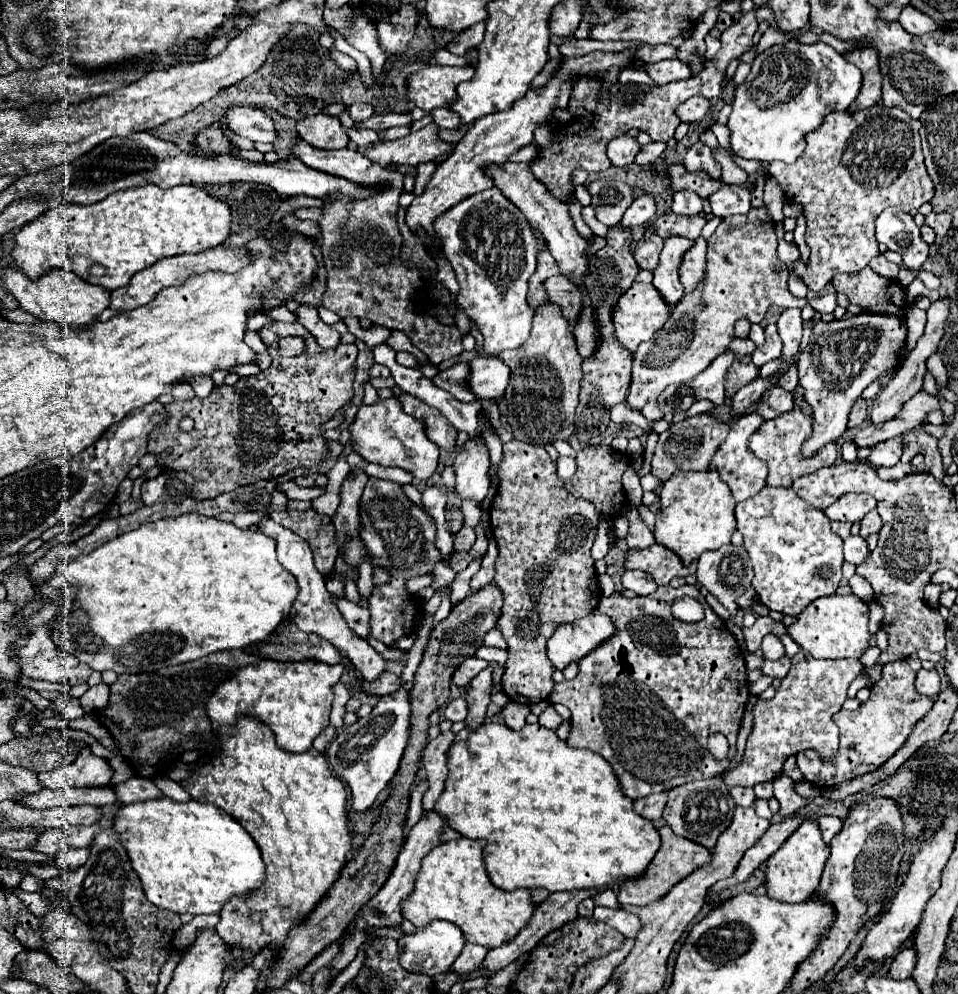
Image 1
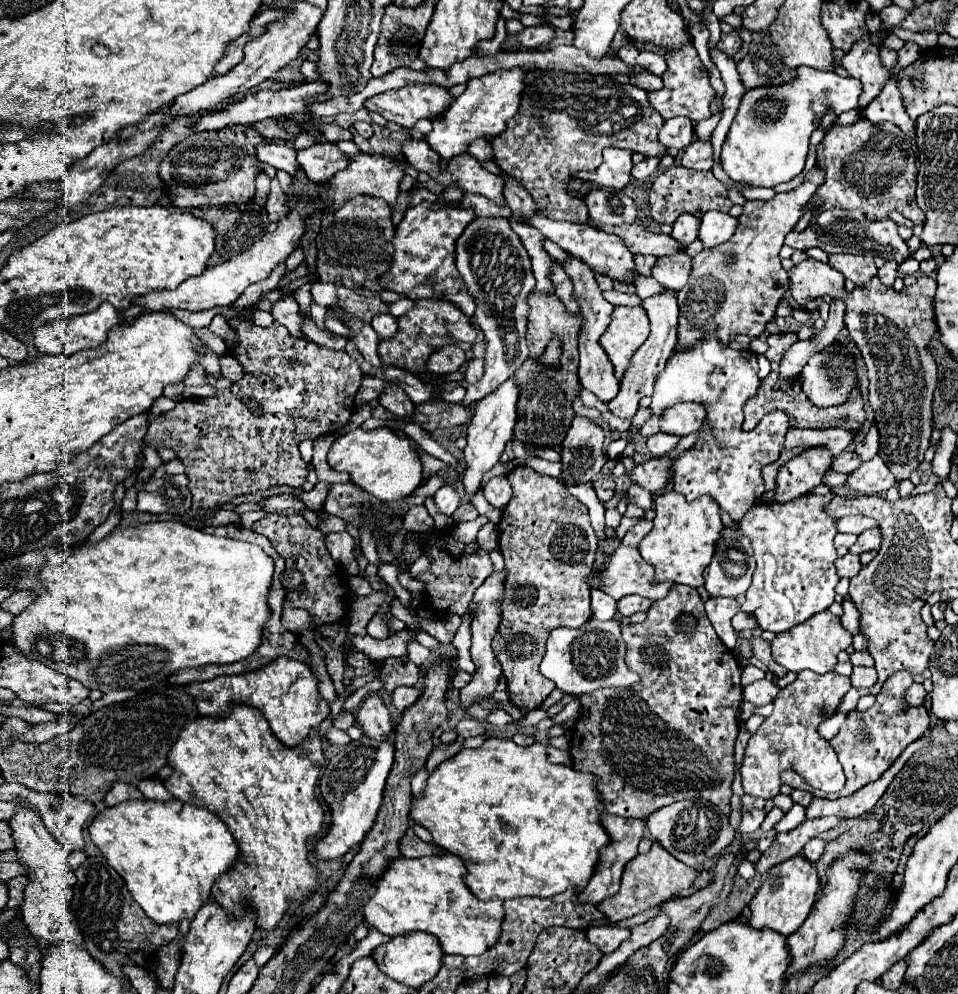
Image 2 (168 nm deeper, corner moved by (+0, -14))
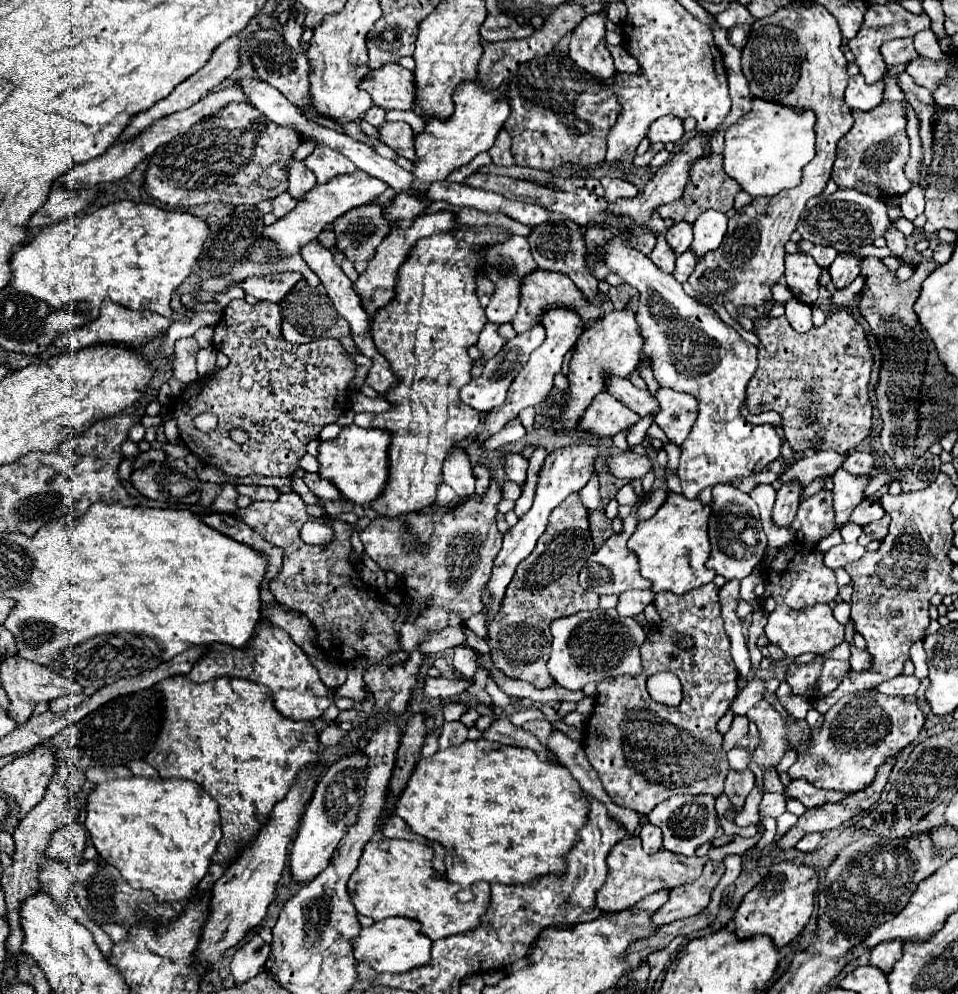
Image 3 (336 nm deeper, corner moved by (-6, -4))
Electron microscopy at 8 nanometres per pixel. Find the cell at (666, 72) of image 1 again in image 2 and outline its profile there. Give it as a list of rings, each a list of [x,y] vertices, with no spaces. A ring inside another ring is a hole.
[[[642,71],[642,73],[630,73],[630,83],[644,89],[644,91],[658,91],[662,87],[662,79],[648,73],[648,71]]]

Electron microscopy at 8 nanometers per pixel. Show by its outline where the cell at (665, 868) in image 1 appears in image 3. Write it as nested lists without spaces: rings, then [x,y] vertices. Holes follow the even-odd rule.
[[[636,835],[624,837],[610,851],[610,857],[608,857],[610,873],[608,873],[604,887],[596,895],[596,905],[600,907],[600,911],[606,911],[606,913],[624,911],[626,907],[632,907],[636,901],[640,901],[642,897],[650,895],[650,893],[656,893],[662,889],[674,889],[674,887],[694,881],[696,877],[702,875],[706,861],[708,861],[708,857],[696,857],[696,855],[684,857],[678,853],[670,853],[668,849],[660,849],[656,853],[646,853],[642,849],[640,837],[636,837]]]

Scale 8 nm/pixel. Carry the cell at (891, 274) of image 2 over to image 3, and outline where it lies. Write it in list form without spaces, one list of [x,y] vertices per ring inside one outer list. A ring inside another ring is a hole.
[[[890,227],[890,229],[886,231],[884,239],[886,239],[886,245],[888,245],[888,249],[892,251],[892,255],[894,255],[894,257],[902,257],[902,253],[906,251],[906,237],[904,237],[896,227]]]

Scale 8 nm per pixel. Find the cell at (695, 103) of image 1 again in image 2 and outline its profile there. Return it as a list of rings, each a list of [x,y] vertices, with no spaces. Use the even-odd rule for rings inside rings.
[[[674,117],[662,125],[658,133],[658,141],[664,147],[676,147],[678,151],[682,151],[692,143],[692,135],[694,135],[692,121],[684,117]]]

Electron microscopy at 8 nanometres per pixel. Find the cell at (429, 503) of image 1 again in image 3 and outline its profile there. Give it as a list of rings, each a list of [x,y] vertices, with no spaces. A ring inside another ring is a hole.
[[[456,451],[448,455],[442,467],[444,483],[450,485],[462,499],[468,499],[474,493],[474,473],[468,461],[468,455],[464,451]]]

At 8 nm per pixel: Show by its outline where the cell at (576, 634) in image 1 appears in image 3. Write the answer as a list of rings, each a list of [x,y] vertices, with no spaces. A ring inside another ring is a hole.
[[[616,609],[580,611],[570,617],[554,619],[552,625],[552,653],[548,671],[556,684],[573,691],[580,691],[588,683],[600,683],[606,677],[638,675],[642,673],[640,645],[646,635],[634,617],[622,617]]]

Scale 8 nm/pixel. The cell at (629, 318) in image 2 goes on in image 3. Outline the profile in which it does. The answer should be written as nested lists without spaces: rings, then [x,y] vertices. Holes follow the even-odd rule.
[[[630,309],[612,311],[602,319],[594,321],[590,327],[586,327],[584,333],[578,337],[570,361],[570,373],[568,373],[570,389],[568,389],[566,413],[562,415],[560,423],[552,425],[552,429],[556,429],[558,433],[574,429],[578,419],[584,415],[586,407],[592,403],[592,397],[604,389],[604,377],[606,375],[628,377],[634,371],[634,365],[638,365],[640,353],[642,353],[642,335],[638,335],[636,313]]]

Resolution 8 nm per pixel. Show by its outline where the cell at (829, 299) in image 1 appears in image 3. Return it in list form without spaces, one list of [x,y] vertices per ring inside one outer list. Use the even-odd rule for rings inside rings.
[[[776,283],[772,288],[772,300],[777,303],[784,304],[793,297],[793,293],[788,286],[783,283]]]

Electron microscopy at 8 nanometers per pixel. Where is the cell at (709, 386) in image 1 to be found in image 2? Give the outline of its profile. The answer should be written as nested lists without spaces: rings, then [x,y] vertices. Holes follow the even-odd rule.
[[[676,403],[662,413],[660,433],[686,437],[704,423],[704,409],[698,403]]]

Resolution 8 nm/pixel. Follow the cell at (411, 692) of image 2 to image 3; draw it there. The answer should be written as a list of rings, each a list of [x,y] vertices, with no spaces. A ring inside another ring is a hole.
[[[426,677],[424,681],[424,697],[426,699],[446,699],[452,695],[460,695],[470,687],[466,679],[444,679],[444,677]]]

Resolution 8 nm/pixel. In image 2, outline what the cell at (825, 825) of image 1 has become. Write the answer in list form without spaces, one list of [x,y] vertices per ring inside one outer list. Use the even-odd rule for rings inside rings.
[[[810,839],[806,845],[804,845],[804,849],[800,851],[800,855],[804,855],[810,863],[814,863],[814,861],[818,861],[818,857],[822,855],[822,851],[824,851],[824,841],[822,839]]]

